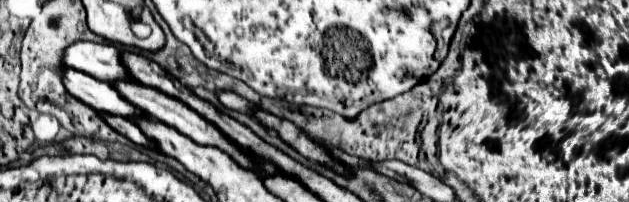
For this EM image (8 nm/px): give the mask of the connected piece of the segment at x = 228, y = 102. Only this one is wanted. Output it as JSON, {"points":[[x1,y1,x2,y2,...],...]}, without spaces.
{"points":[[228,91,218,93,218,97,220,97,220,101,222,101,222,105,224,105,224,107,228,107,228,109,236,109,236,111,242,111,242,113,246,113,248,117,252,117,252,115,248,113,248,109,256,109,256,105,254,105,254,103,246,101,246,99,244,99,244,97,240,97,240,95,228,93]]}

